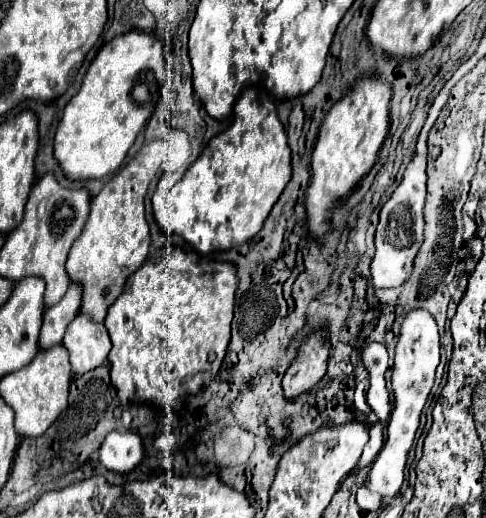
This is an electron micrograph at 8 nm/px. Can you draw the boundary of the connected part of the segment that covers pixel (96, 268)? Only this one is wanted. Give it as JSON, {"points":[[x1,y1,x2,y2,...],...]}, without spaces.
{"points":[[163,141,145,143,115,177,91,199,91,215,81,237,73,243,67,259,67,273,71,281,83,285,81,311,95,321,103,321,107,307,121,295,121,289,131,273,135,273,149,255,151,235,145,221,143,199,151,179,163,165]]}

